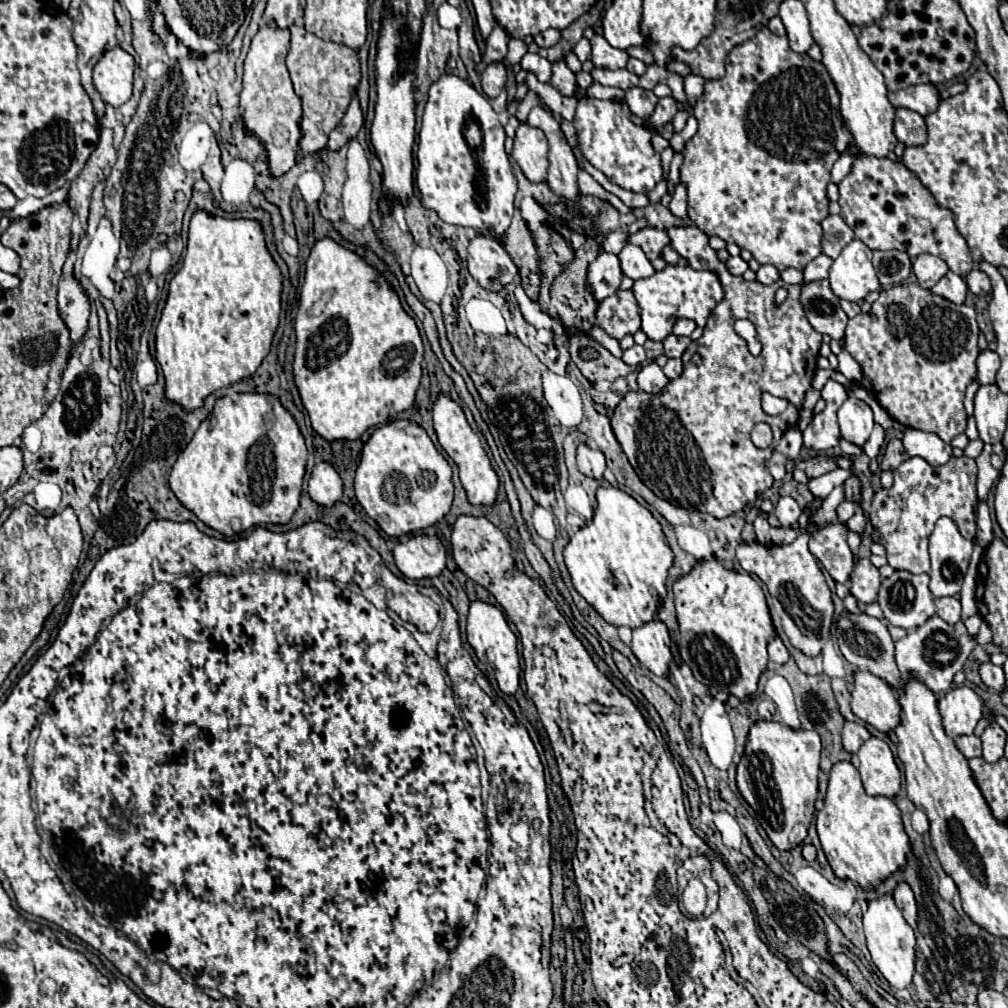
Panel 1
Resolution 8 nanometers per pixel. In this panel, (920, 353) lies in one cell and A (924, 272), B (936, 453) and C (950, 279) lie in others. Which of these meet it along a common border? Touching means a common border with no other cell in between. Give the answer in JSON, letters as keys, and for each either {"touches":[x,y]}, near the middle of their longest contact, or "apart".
{"A":{"touches":[923,287]},"B":{"touches":[931,432]},"C":{"touches":[946,298]}}

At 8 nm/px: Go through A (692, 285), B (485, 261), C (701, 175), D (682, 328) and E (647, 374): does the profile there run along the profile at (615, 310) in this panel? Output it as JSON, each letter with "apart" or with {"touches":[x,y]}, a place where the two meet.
{"A":{"touches":[638,307]},"B":"apart","C":"apart","D":"apart","E":"apart"}

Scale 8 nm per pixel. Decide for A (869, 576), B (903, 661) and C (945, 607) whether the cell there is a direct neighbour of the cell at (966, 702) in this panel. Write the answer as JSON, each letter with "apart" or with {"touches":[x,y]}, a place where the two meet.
{"A":"apart","B":{"touches":[947,691]},"C":"apart"}

